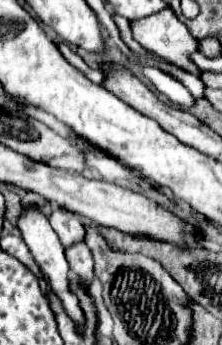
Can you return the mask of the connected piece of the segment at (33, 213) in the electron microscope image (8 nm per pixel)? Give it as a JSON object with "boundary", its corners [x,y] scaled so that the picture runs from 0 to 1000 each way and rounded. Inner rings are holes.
{"boundary":[[[135,588],[135,594],[117,594],[117,600],[99,606],[99,617],[90,617],[90,629],[81,629],[81,664],[90,664],[99,693],[108,693],[108,704],[126,710],[126,722],[135,722],[135,733],[144,733],[153,757],[180,768],[189,791],[216,797],[216,814],[225,814],[234,843],[279,867],[279,884],[288,884],[297,907],[315,913],[315,925],[324,925],[333,936],[351,936],[351,942],[378,936],[378,913],[369,913],[360,878],[351,878],[351,867],[342,867],[342,855],[315,843],[315,774],[306,774],[297,745],[288,745],[288,716],[279,716],[279,704],[270,704],[252,670],[225,658],[207,623],[171,606],[162,588]]]}

